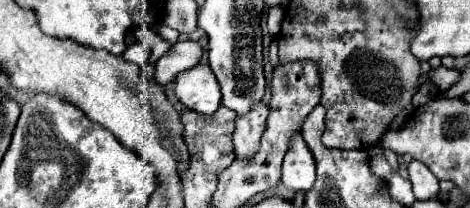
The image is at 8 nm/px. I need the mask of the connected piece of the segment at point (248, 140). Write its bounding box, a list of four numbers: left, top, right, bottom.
[234,102,268,158]

